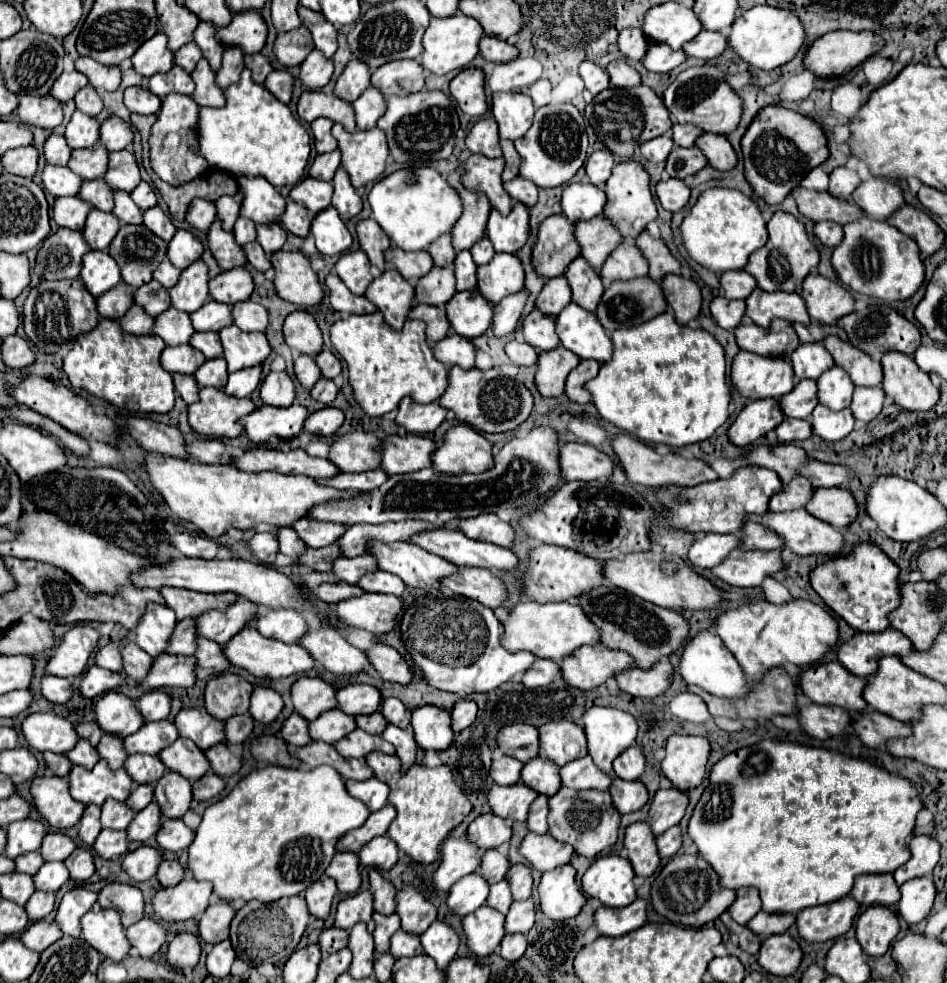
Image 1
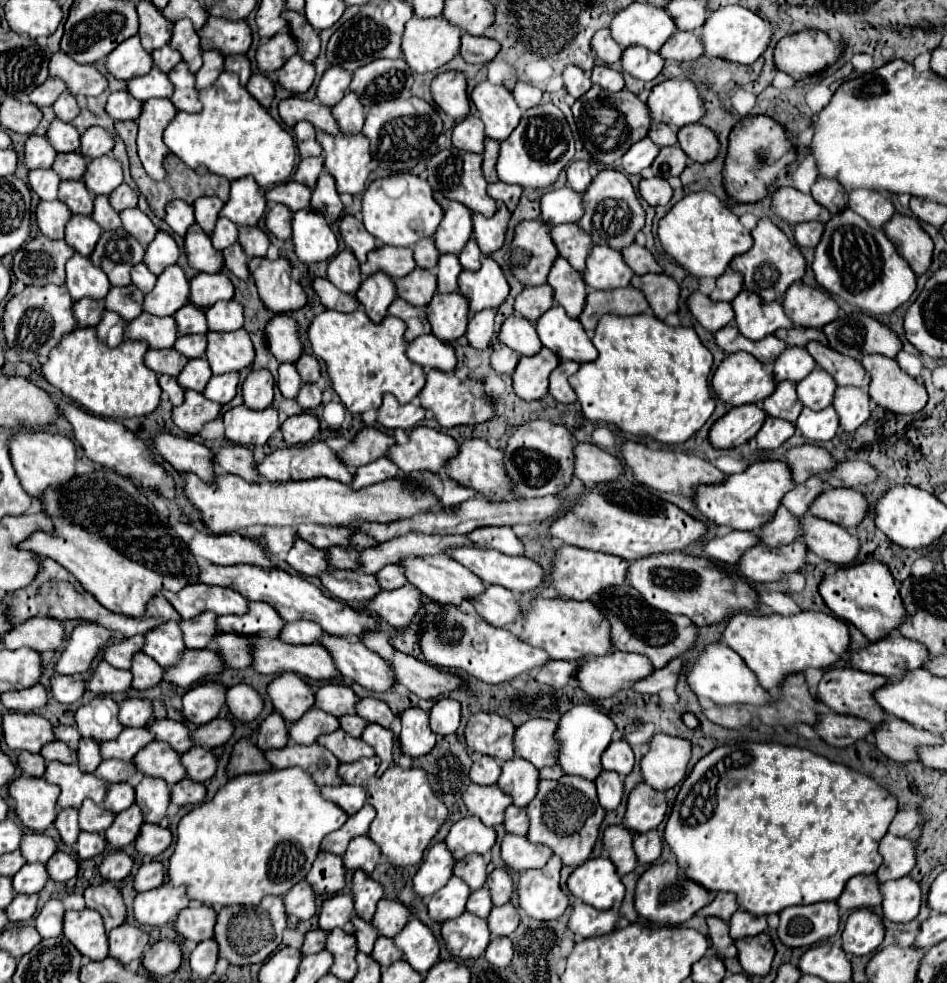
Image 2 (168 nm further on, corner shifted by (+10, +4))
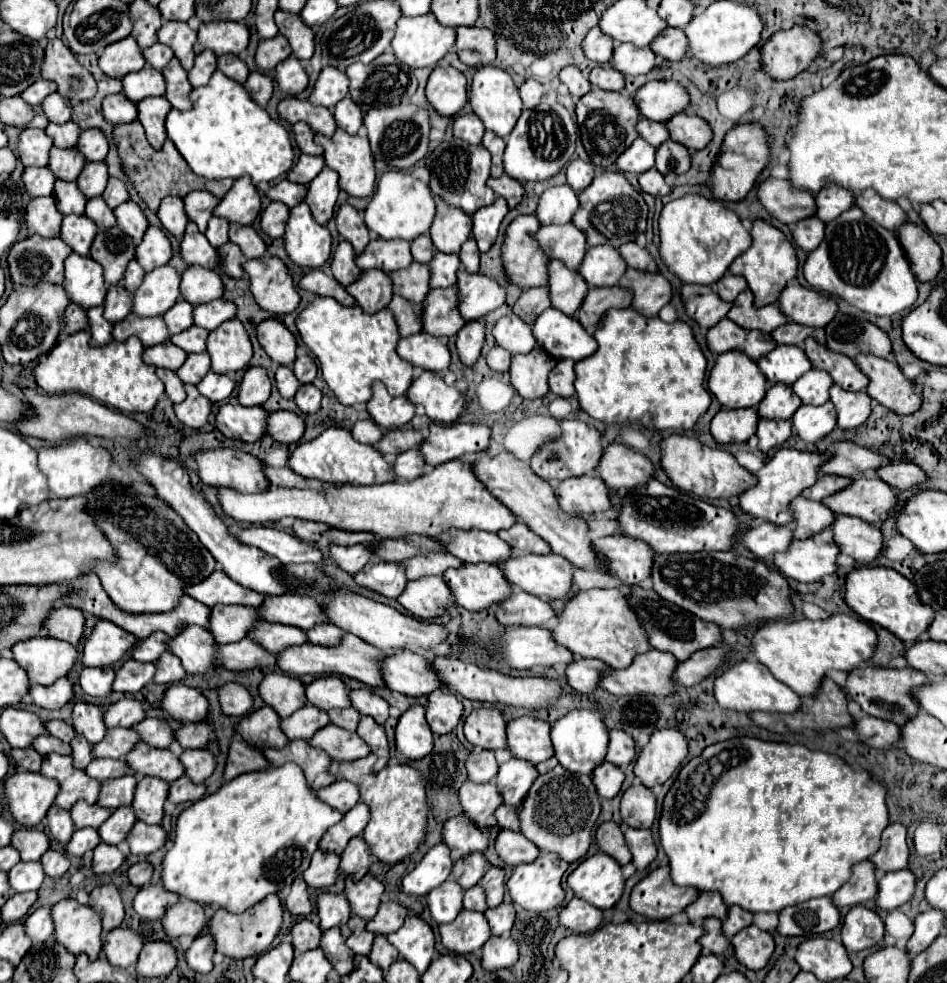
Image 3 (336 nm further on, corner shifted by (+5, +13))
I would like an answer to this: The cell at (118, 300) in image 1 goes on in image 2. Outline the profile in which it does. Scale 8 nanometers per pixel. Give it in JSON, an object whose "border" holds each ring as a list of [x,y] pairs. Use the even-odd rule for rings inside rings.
{"border":[[[80,300],[74,304],[74,320],[78,324],[78,328],[88,328],[88,326],[96,326],[98,318],[102,316],[102,306],[100,302],[94,300]]]}

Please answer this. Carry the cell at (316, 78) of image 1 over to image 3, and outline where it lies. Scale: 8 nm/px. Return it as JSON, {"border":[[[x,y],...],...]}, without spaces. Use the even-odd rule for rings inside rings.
{"border":[[[289,57],[275,67],[275,81],[285,93],[297,95],[309,85],[309,75],[299,59]]]}

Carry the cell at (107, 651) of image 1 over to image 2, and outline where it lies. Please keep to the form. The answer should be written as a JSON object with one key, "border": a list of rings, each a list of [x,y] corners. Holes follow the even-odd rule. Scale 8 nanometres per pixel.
{"border":[[[132,636],[132,638],[124,638],[120,642],[114,642],[112,646],[108,646],[104,650],[104,660],[108,664],[112,664],[114,668],[122,668],[122,670],[130,670],[132,658],[134,654],[138,654],[144,648],[144,636]]]}

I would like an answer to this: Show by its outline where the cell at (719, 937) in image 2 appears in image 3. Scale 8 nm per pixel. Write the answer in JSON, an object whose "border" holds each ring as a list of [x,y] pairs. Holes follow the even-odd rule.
{"border":[[[709,917],[709,919],[705,919],[703,927],[705,927],[707,933],[699,939],[699,943],[703,945],[705,951],[721,957],[731,947],[729,939],[723,937],[723,923],[719,919],[715,919],[715,917]]]}

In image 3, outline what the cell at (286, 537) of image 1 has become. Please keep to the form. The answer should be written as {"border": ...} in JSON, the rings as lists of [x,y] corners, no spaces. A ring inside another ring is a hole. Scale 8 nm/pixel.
{"border":[[[331,545],[329,547],[329,557],[337,567],[341,567],[349,575],[353,575],[353,573],[361,571],[373,555],[367,549],[367,545],[349,545],[349,547]]]}

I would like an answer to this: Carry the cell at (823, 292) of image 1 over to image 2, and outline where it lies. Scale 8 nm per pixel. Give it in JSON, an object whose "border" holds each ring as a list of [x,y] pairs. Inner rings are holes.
{"border":[[[796,282],[786,290],[782,306],[792,324],[802,328],[824,328],[838,318],[838,304],[832,296],[824,290],[804,286],[802,282]]]}

